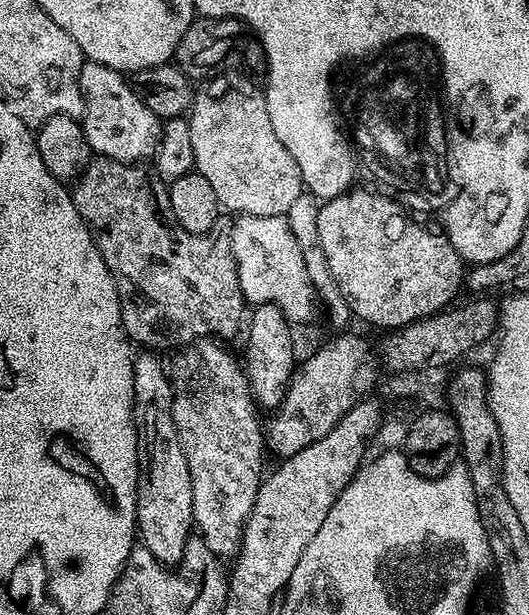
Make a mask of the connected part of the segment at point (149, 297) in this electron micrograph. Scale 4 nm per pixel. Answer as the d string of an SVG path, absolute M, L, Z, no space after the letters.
M90 159L89 165L72 185L71 195L75 210L79 210L103 262L117 282L121 323L130 341L149 350L176 349L209 337L227 340L238 332L247 316L247 301L239 286L228 231L214 230L204 232L202 236L192 236L183 230L171 210L169 194L162 181L151 172L149 176L145 166L137 162L124 164L121 160Z

